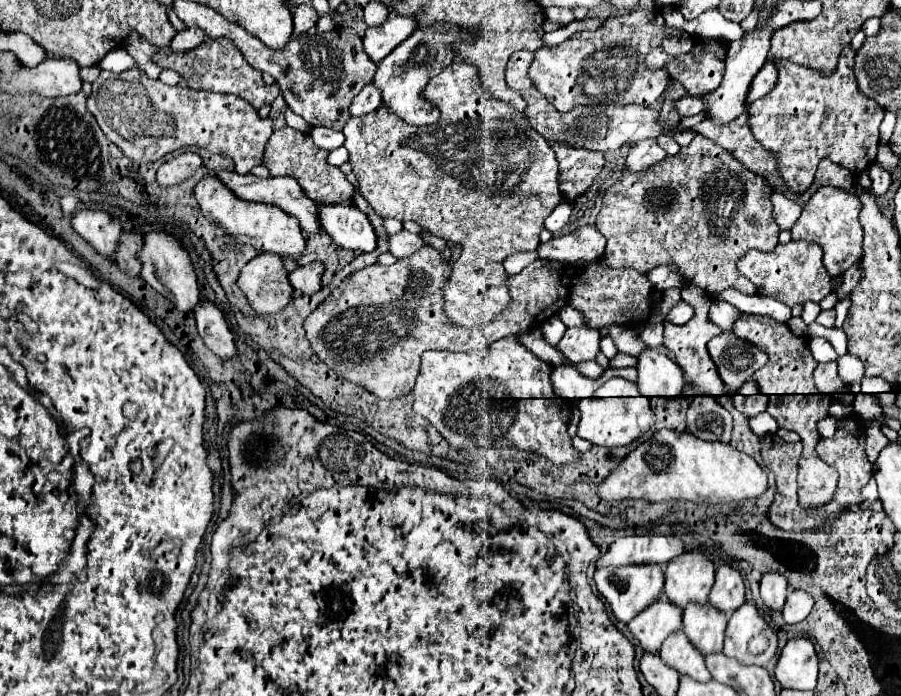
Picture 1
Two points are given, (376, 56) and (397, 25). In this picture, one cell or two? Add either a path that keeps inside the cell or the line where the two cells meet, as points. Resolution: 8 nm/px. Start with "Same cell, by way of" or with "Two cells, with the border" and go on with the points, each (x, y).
Same cell, by way of (382, 52)

